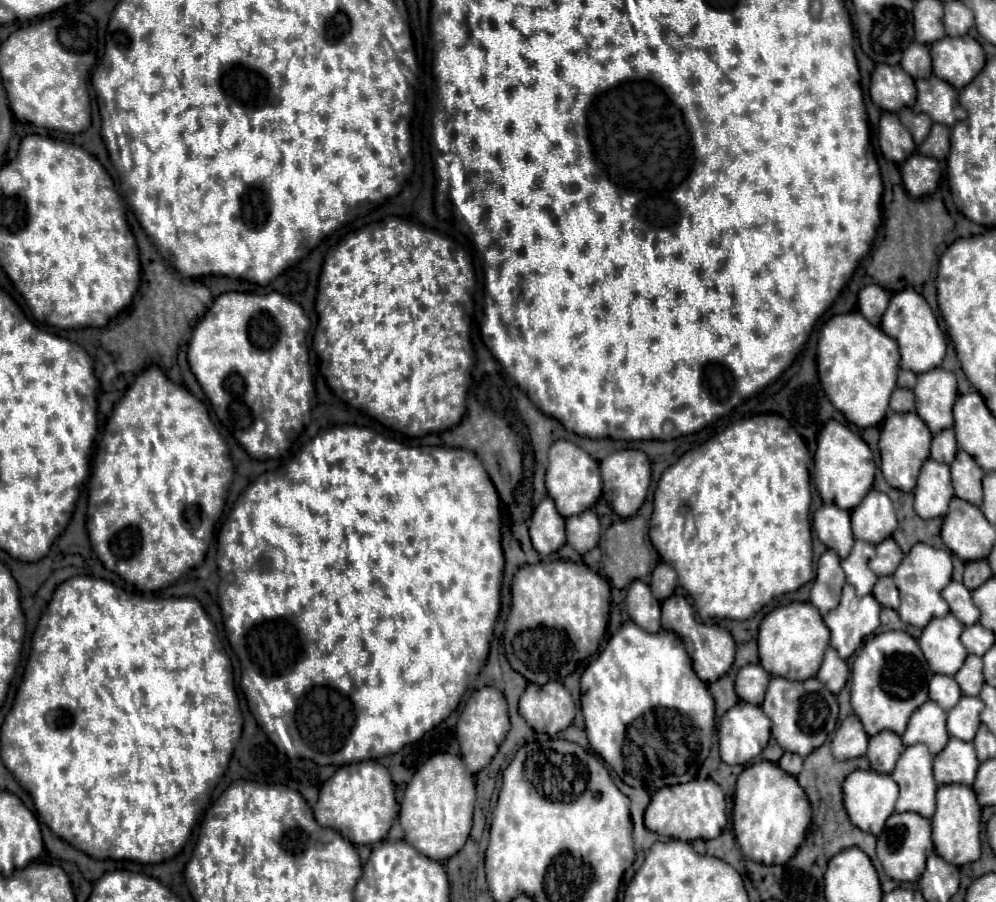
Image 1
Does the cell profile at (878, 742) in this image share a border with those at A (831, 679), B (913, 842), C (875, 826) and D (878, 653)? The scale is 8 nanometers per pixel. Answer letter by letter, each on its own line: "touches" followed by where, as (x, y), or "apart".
A: apart
B: apart
C: touches (879, 772)
D: touches (886, 730)

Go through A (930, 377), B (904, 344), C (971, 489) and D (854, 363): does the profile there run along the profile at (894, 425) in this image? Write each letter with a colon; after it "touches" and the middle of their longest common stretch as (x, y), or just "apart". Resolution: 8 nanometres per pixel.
A: touches (924, 422)
B: apart
C: apart
D: touches (885, 418)

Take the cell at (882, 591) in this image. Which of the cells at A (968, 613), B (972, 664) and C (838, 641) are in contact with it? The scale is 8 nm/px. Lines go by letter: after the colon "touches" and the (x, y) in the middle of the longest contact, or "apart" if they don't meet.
A: apart
B: apart
C: touches (876, 599)

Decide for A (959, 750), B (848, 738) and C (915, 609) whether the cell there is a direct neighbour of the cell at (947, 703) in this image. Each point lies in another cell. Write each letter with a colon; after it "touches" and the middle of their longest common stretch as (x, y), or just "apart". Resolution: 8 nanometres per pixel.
A: apart
B: apart
C: apart

